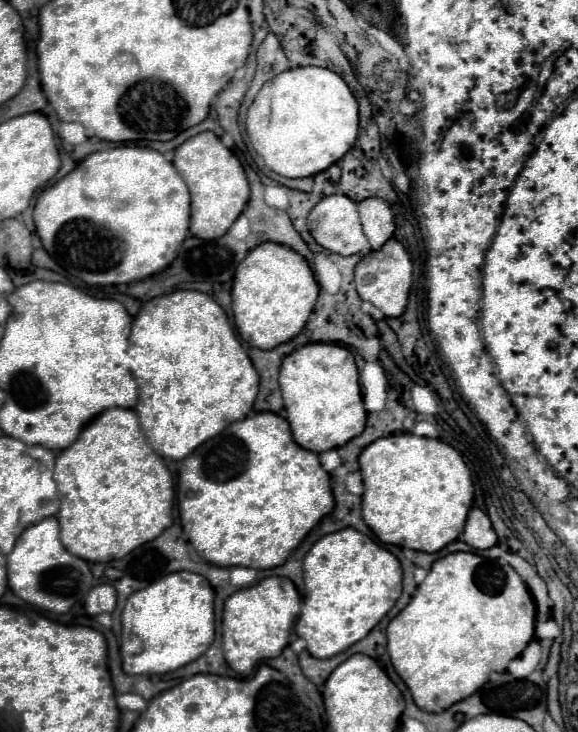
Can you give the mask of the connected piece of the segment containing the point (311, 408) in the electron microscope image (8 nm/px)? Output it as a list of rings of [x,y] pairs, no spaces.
[[[307,343],[301,349],[293,351],[283,359],[281,373],[279,373],[279,385],[285,401],[287,421],[291,425],[295,441],[315,453],[323,453],[329,449],[337,449],[357,437],[365,429],[367,411],[363,407],[361,387],[359,387],[359,375],[357,365],[349,349],[335,345],[335,343]]]

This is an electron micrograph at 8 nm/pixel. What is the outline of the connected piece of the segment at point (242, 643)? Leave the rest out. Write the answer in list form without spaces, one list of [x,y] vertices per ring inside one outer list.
[[[267,577],[253,587],[233,593],[225,601],[223,609],[223,649],[225,661],[233,671],[243,677],[251,675],[251,669],[263,659],[279,657],[289,643],[291,627],[299,615],[301,599],[291,579]]]

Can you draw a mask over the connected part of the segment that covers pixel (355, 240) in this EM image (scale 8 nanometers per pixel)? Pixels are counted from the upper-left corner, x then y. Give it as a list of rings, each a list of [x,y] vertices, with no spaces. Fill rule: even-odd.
[[[329,195],[323,197],[309,213],[307,219],[307,229],[311,233],[311,237],[327,251],[337,253],[337,255],[355,255],[355,253],[363,253],[367,249],[367,237],[361,231],[361,223],[359,223],[359,213],[357,213],[357,203],[351,201],[347,195]]]

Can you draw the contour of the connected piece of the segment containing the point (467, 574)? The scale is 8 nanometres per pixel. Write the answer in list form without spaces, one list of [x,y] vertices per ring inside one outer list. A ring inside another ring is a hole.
[[[449,553],[437,559],[409,605],[387,627],[387,653],[399,677],[409,687],[419,709],[441,713],[453,703],[477,693],[489,673],[505,673],[509,661],[521,655],[535,633],[535,601],[513,567],[501,567],[477,553]]]

